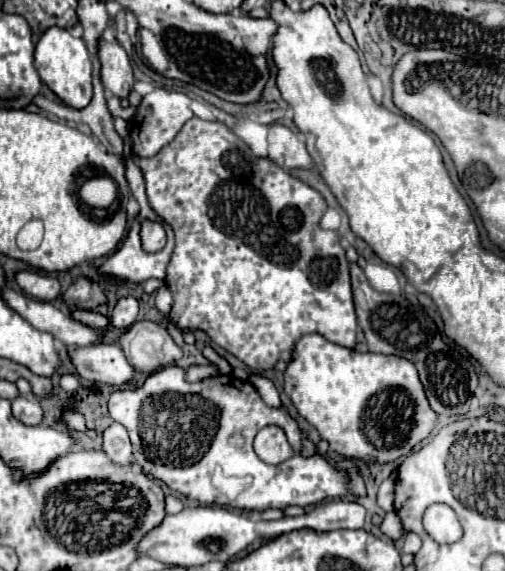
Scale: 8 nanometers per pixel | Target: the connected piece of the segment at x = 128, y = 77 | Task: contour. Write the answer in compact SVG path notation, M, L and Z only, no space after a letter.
M101 41L99 43L99 61L101 61L101 81L115 97L129 97L135 85L133 69L125 49L119 43Z

